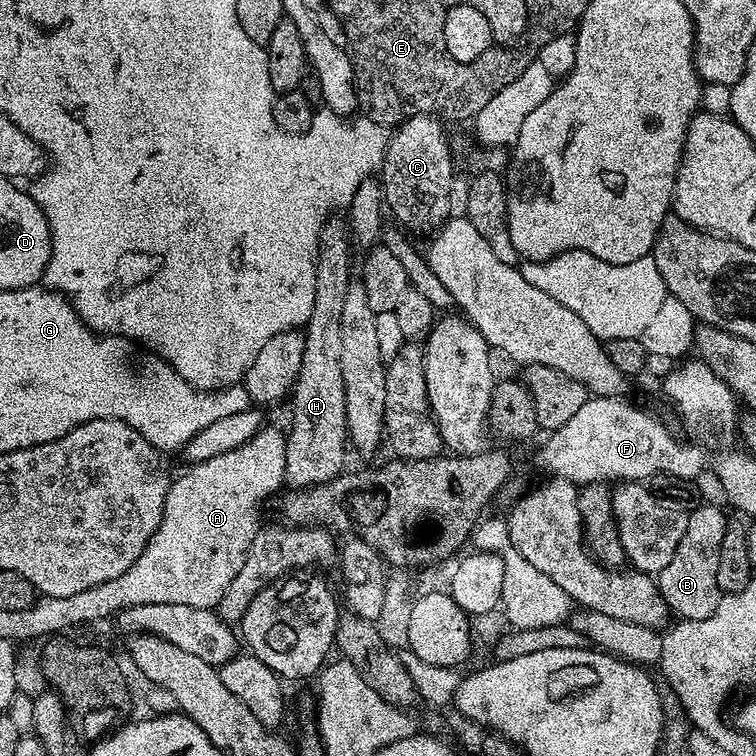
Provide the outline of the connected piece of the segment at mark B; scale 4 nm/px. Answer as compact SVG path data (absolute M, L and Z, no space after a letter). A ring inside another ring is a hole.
M711 502L689 511L686 534L682 536L682 542L678 543L670 564L658 575L660 596L675 615L677 612L680 620L710 618L718 606L722 595L718 586L718 554L729 521L728 516L724 517L723 510L715 508Z

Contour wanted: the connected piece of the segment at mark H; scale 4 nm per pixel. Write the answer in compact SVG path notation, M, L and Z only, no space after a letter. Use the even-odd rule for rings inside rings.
M332 214L320 227L314 278L314 310L303 325L302 370L298 370L292 400L292 432L287 433L284 484L289 489L329 484L345 471L344 451L349 451L346 394L342 382L342 306L346 290L353 287L352 256L348 253L350 225L343 215Z

